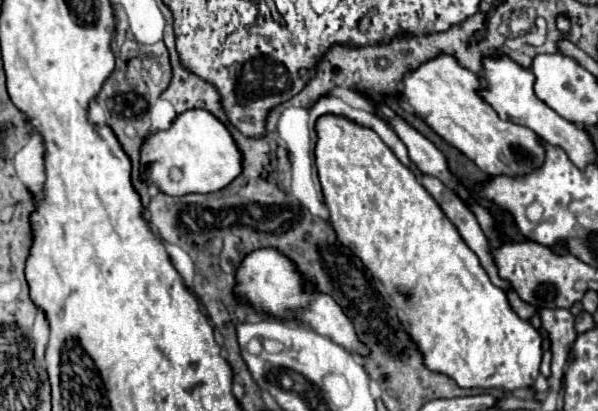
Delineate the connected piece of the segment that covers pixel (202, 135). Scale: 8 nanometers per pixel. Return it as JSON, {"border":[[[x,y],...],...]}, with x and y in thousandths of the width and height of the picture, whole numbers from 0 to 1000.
{"border":[[[314,268],[294,282],[288,307],[281,316],[264,316],[251,321],[234,360],[234,404],[241,414],[241,438],[247,448],[258,448],[268,467],[281,477],[308,477],[308,472],[348,472],[348,467],[365,467],[375,453],[381,453],[401,418],[405,418],[405,380],[378,316],[378,307],[361,292],[351,273],[341,268]]]}

